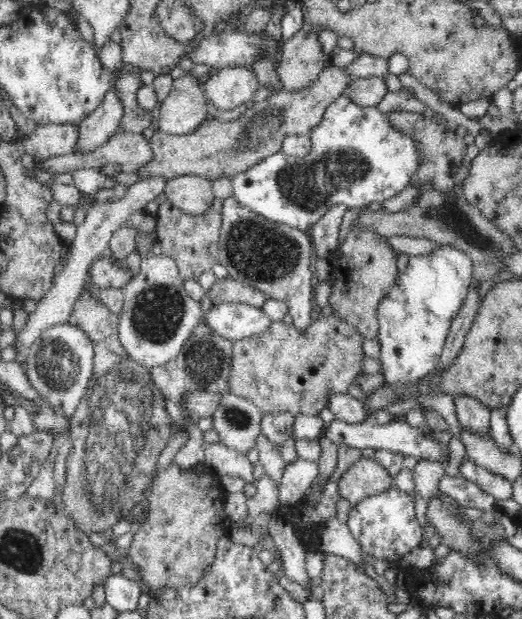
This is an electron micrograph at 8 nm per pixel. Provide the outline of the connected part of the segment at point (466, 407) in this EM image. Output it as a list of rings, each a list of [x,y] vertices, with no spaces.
[[[468,395],[454,396],[455,410],[458,421],[464,430],[475,435],[487,435],[489,429],[490,409]]]

